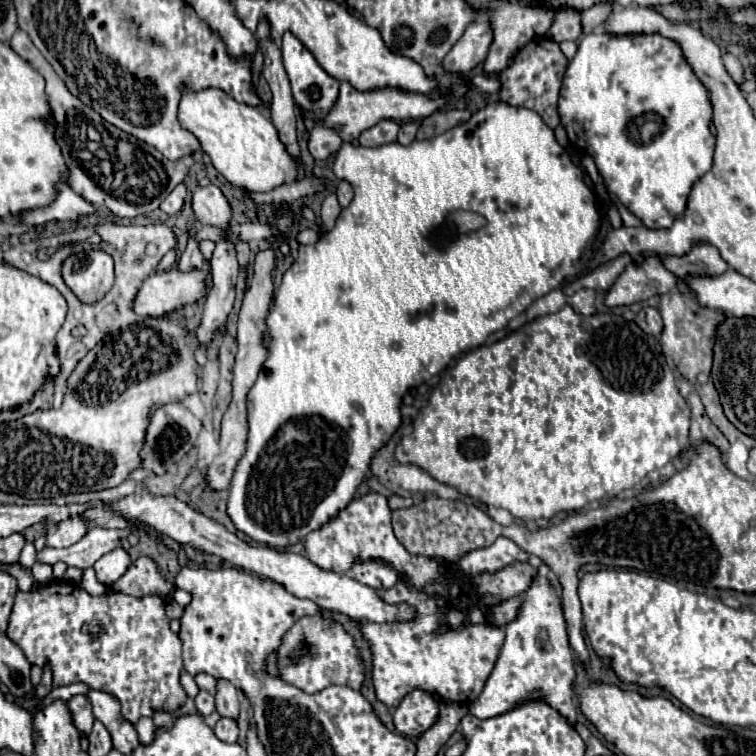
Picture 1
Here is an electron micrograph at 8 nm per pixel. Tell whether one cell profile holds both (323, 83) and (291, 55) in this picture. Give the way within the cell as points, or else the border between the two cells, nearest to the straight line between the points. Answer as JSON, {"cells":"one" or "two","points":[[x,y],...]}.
{"cells":"one","points":[[305,63]]}

